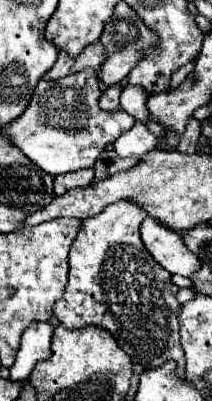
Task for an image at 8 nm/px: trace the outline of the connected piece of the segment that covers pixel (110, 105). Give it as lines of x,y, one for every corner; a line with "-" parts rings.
120,84
108,86
108,90
102,92
102,96
100,96
100,108
106,110
106,112
120,110
120,92
122,92

